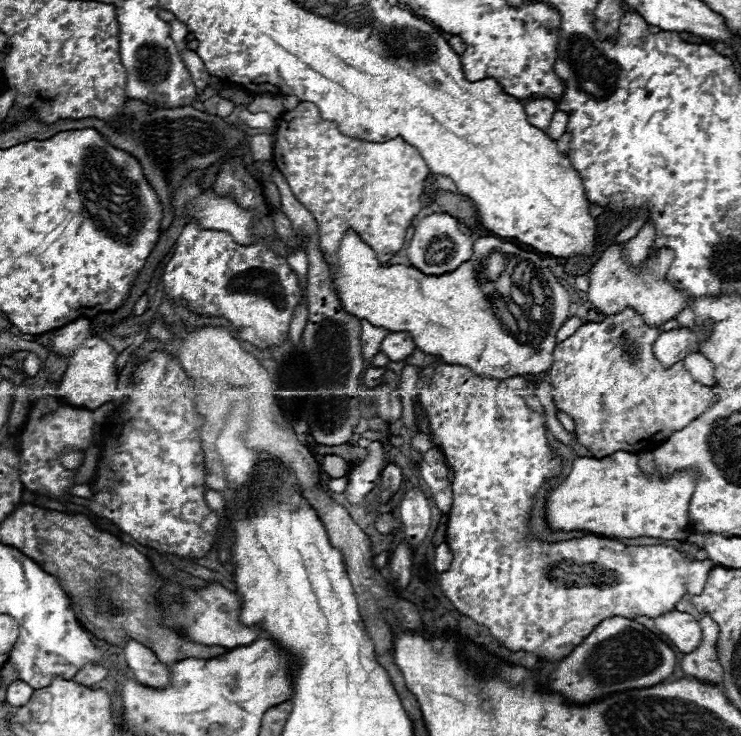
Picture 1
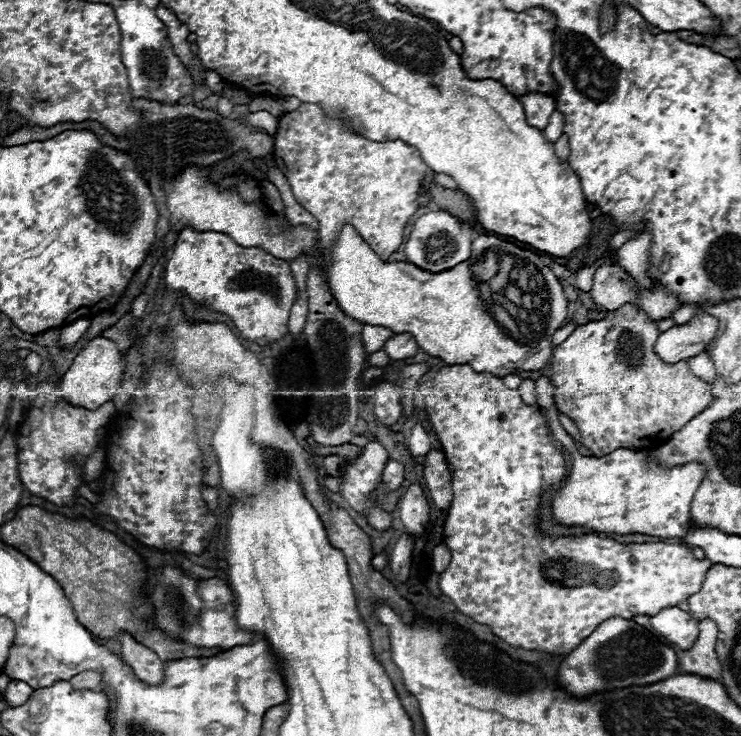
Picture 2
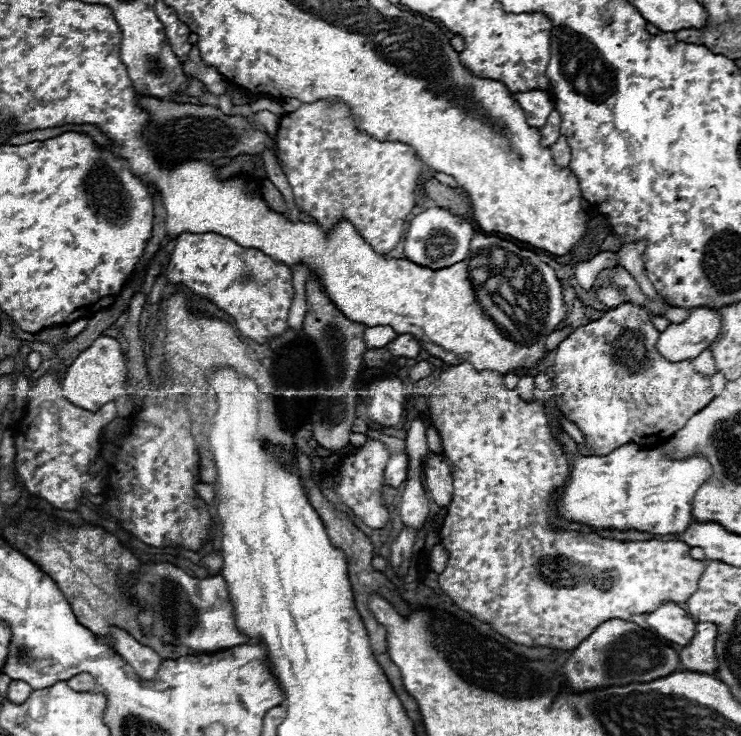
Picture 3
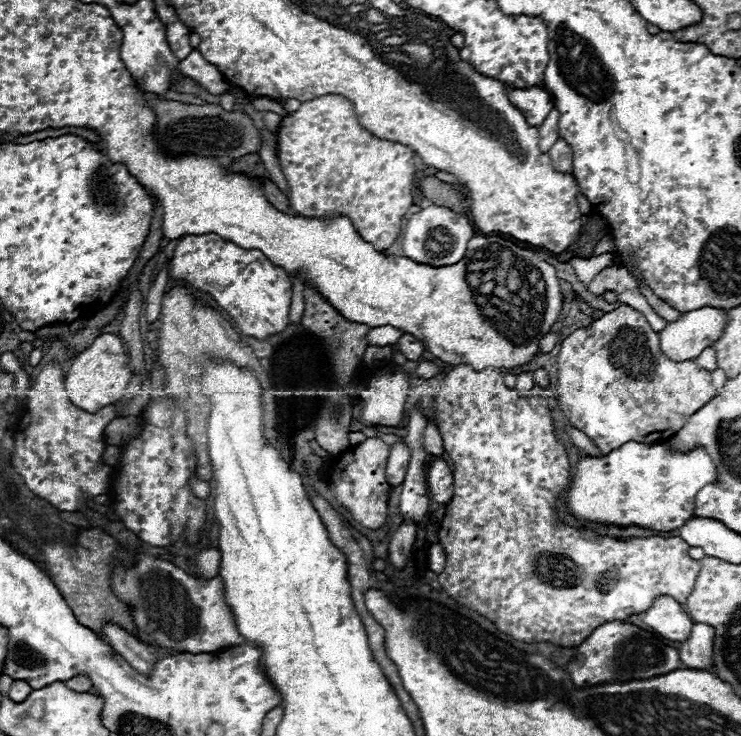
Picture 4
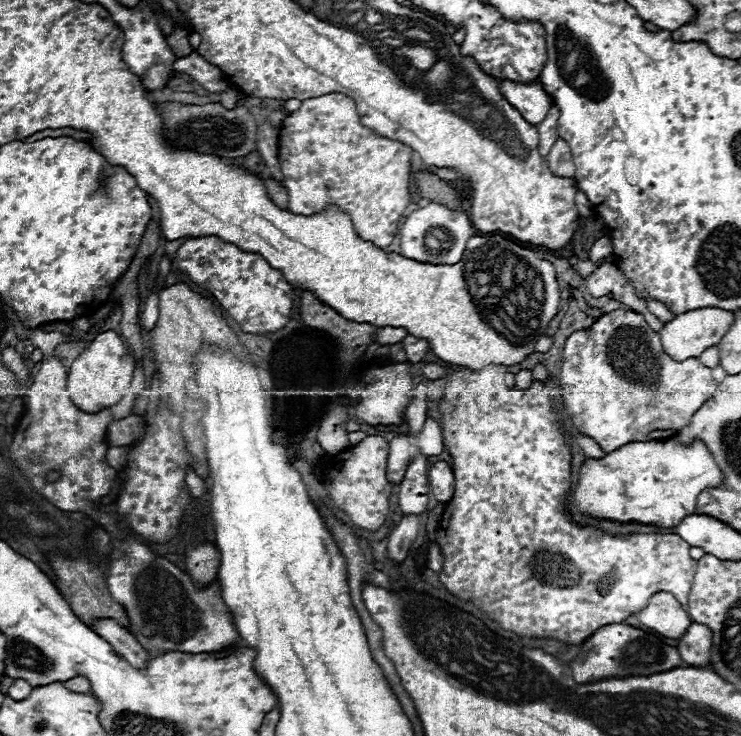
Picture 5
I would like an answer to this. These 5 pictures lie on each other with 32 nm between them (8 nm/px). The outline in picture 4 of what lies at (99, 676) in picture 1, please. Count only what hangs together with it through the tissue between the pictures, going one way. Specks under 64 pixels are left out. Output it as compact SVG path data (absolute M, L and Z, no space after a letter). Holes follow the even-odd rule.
M80 674L80 676L76 676L76 678L70 678L70 680L66 680L64 684L66 684L70 690L74 690L74 692L92 692L92 690L94 690L90 678L84 676L84 674Z

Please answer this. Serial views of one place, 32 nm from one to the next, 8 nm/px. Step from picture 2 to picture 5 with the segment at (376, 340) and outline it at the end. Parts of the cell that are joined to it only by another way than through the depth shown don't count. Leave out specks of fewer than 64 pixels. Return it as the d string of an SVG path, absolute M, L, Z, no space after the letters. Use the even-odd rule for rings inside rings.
M384 326L378 330L378 342L380 344L396 344L396 342L402 342L406 336L408 336L408 332L404 328Z

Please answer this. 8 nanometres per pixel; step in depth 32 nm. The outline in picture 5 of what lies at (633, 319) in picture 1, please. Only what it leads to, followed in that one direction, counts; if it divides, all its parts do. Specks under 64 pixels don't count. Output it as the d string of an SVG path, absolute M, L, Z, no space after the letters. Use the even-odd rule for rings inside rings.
M614 310L598 318L590 328L570 334L562 354L558 384L564 412L574 422L574 428L596 440L604 452L614 452L628 442L646 442L674 436L686 424L690 424L694 412L698 412L698 408L716 392L716 382L710 368L706 368L698 358L688 358L684 362L672 360L662 350L660 334L648 326L642 314L630 310Z

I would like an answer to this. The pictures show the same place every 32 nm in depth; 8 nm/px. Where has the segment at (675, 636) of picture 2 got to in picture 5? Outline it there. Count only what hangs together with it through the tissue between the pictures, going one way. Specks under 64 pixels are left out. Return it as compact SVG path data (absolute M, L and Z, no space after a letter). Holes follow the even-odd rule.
M670 592L654 594L646 608L634 614L644 626L660 632L666 638L680 638L692 622L682 604Z

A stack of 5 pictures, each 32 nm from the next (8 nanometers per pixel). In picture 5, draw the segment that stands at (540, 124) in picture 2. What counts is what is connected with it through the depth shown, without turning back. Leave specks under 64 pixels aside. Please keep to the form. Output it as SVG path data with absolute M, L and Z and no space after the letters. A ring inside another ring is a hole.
M498 80L500 92L506 96L506 100L530 122L530 124L538 124L544 120L546 112L552 106L550 96L546 96L542 84L530 82L512 82L512 80Z

